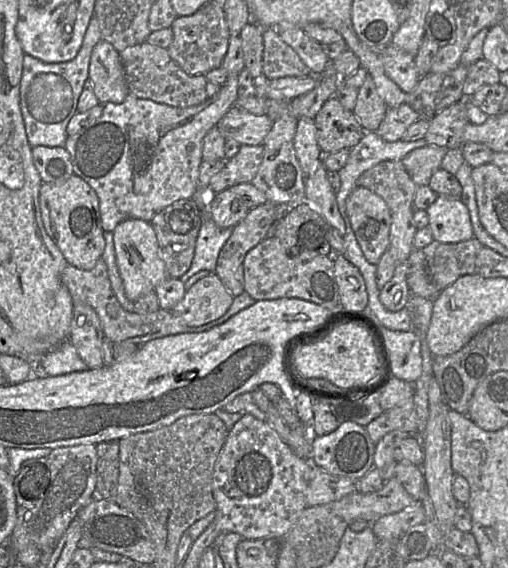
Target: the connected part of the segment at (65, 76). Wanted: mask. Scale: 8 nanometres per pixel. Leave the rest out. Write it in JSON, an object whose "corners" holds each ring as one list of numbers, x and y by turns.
{"corners":[[92,16,82,45,74,59,67,62,46,63,31,55,24,55,20,81,20,109,27,139,31,147,64,146,70,119,77,111,79,97,84,83,89,78,91,53,102,40,97,18]]}

